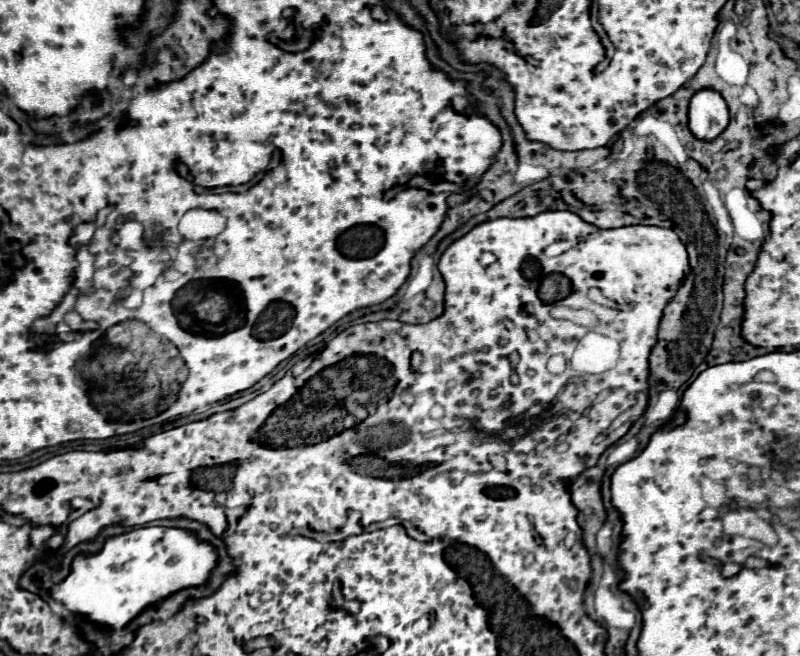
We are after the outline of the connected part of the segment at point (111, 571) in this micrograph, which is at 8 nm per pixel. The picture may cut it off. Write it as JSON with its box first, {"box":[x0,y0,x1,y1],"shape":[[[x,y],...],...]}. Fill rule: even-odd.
{"box":[50,526,216,628],"shape":[[[162,526],[134,528],[128,534],[108,538],[96,556],[76,556],[70,576],[52,586],[50,592],[70,612],[84,614],[88,620],[110,628],[124,628],[146,606],[178,592],[180,588],[200,586],[216,566],[216,550],[196,540],[192,532]]]}

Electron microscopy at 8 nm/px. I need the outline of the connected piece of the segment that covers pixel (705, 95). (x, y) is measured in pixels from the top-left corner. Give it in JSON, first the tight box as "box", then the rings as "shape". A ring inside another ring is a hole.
{"box":[690,88,728,140],"shape":[[[704,88],[690,100],[690,130],[696,138],[712,140],[728,126],[728,106],[720,92]]]}

